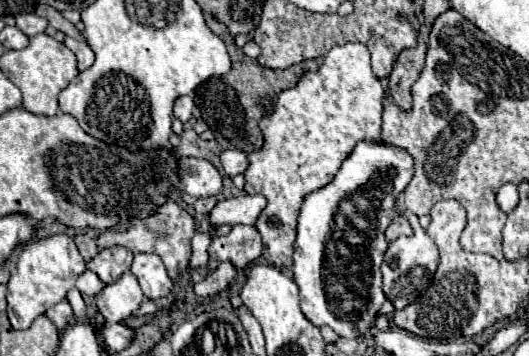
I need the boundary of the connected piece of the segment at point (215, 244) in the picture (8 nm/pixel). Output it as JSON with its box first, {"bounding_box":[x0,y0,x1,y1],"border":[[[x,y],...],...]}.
{"bounding_box":[208,225,262,269],"border":[[[234,225],[228,235],[212,239],[208,255],[214,261],[232,261],[238,269],[246,269],[262,255],[262,241],[254,227]]]}

